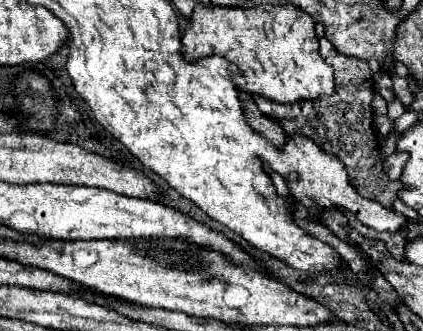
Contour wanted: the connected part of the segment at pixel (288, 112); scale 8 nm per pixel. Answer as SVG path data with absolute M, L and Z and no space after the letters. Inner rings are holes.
M323 36L321 40L321 56L323 60L333 66L335 70L335 92L329 98L319 98L319 100L309 100L303 104L275 104L273 100L267 100L265 96L253 96L255 104L259 106L259 110L267 116L273 118L281 118L283 120L283 128L287 130L287 134L303 134L311 140L315 140L325 152L331 152L333 156L337 156L349 174L351 184L355 186L355 190L363 196L363 198L371 198L379 204L383 204L385 208L393 208L393 202L397 198L397 190L401 190L401 182L399 180L389 180L383 172L383 160L379 156L379 142L377 136L373 132L371 126L371 100L373 100L373 80L371 80L371 68L365 60L359 60L355 56L343 56L341 52L335 50L335 46ZM301 116L307 118L307 124L301 126ZM323 118L323 124L317 122L317 126L313 126L313 120Z

